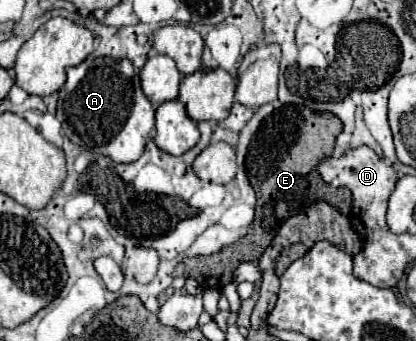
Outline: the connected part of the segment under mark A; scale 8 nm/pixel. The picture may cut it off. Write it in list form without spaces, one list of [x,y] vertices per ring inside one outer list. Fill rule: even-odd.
[[[97,58],[67,68],[67,82],[59,90],[57,120],[73,144],[109,156],[119,164],[129,164],[143,154],[147,136],[155,128],[155,110],[143,94],[129,60]]]

